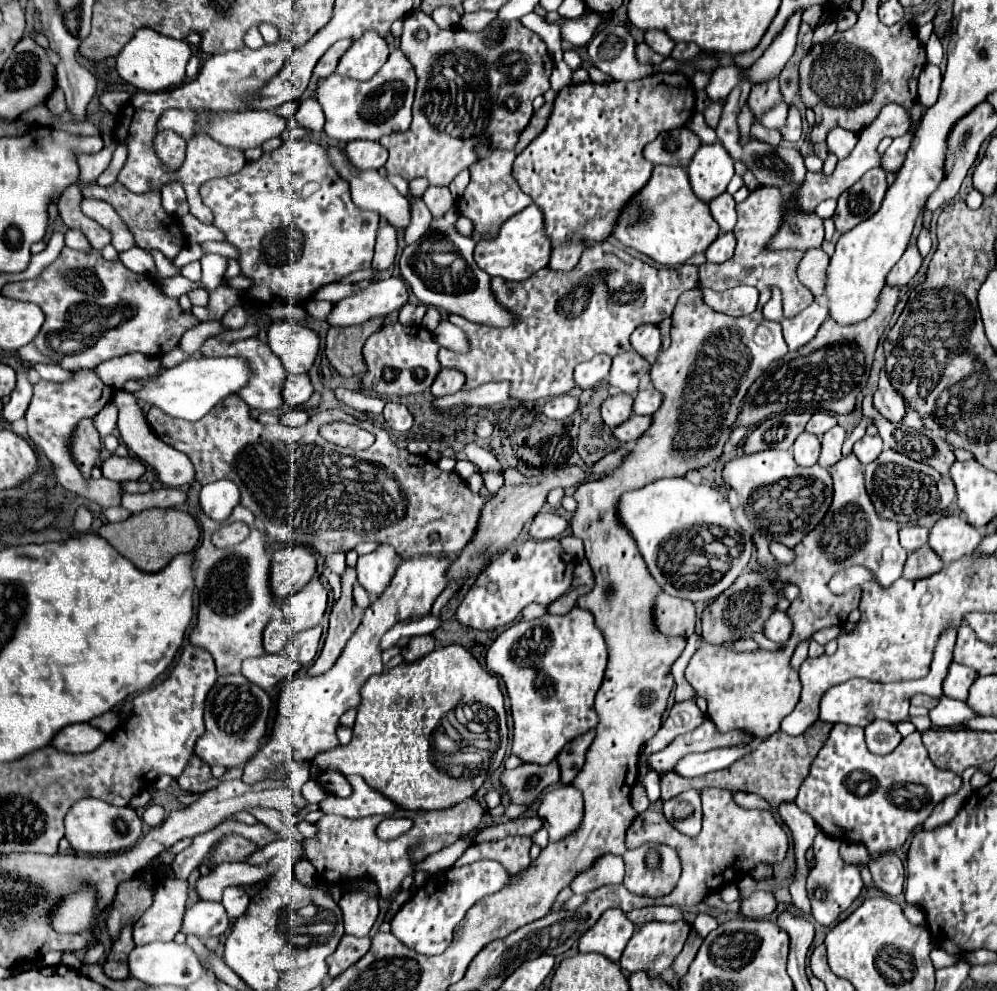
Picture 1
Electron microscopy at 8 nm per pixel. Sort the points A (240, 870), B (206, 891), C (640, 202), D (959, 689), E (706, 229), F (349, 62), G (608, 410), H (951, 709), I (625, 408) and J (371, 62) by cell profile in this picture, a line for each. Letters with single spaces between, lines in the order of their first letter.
A B
C E
D
F J
G I
H

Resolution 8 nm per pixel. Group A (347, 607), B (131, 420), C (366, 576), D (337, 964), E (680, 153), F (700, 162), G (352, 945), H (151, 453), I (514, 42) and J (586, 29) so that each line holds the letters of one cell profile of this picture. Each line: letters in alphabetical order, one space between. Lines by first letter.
A
B H
C
D G
E
F
I
J

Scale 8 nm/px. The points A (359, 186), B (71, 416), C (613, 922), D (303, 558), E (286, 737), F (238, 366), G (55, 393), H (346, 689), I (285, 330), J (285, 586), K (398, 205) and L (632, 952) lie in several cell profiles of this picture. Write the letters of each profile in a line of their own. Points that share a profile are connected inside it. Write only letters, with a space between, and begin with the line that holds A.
A K
B G
C
D J
E H
F
I
L

